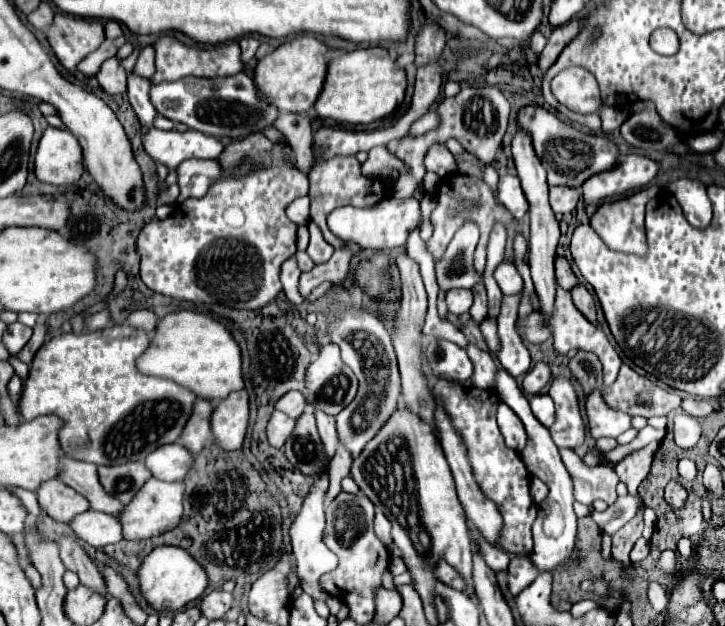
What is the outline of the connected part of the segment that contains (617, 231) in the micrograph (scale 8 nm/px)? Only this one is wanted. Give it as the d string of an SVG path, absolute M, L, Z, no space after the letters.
M653 184L645 190L635 192L629 198L617 200L613 204L603 204L599 206L599 210L595 212L595 216L591 218L591 228L603 238L603 242L615 250L615 252L623 252L623 254L633 254L633 256L645 256L647 254L647 236L645 236L645 226L643 226L643 218L645 218L647 202L657 196L659 188Z

